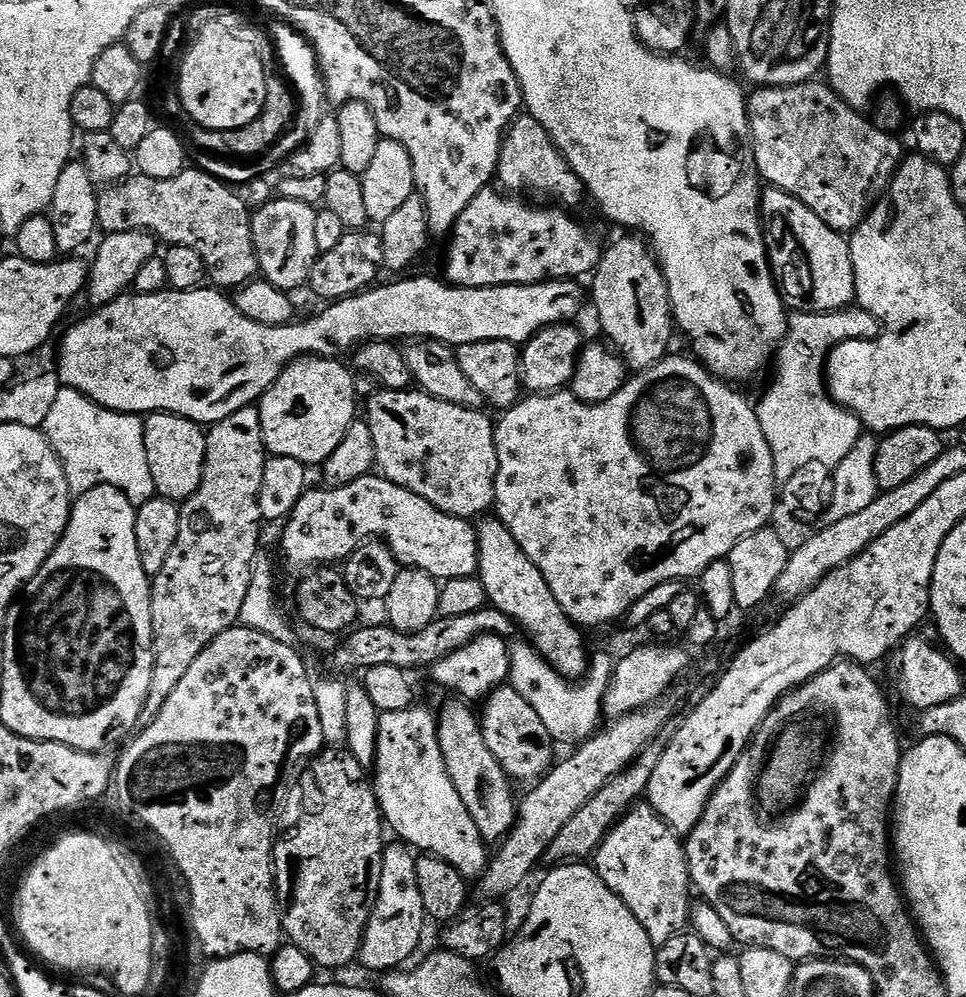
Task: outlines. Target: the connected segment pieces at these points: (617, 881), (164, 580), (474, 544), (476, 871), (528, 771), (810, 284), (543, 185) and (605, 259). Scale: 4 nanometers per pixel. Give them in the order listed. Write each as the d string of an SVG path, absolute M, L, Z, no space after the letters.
M647 802L637 803L635 808L630 809L614 825L610 834L606 834L606 838L601 842L600 848L595 854L594 867L602 878L602 882L606 882L606 886L610 886L610 890L614 890L614 894L618 894L618 898L622 898L622 902L628 907L630 914L634 914L634 918L638 918L642 930L646 930L652 944L659 946L670 942L670 938L680 935L689 927L688 855L684 853L681 837L668 827L663 818L652 809L651 804Z
M249 406L234 410L230 418L211 425L206 432L206 462L202 482L190 499L180 504L180 525L178 542L166 558L166 566L158 575L151 577L152 601L150 618L152 619L152 645L154 646L154 674L150 678L150 690L140 715L140 724L154 722L166 706L166 698L174 694L174 686L182 682L186 670L194 663L194 658L226 630L237 627L242 614L242 602L250 590L252 568L257 564L260 552L260 524L265 523L260 509L260 491L262 490L262 470L266 459L262 418L260 409Z
M369 474L349 484L319 487L304 493L283 525L284 537L280 544L284 547L285 558L294 567L312 570L317 566L335 565L347 560L349 554L365 540L379 538L387 543L401 566L429 572L438 582L476 576L479 573L478 538L475 527L467 519L438 511L426 498L396 485L381 474Z
M413 706L406 710L380 713L375 772L374 787L376 800L380 803L380 814L384 817L385 825L391 831L393 828L403 843L421 853L431 854L450 862L450 866L454 866L454 870L458 870L466 878L483 876L485 868L488 867L490 852L478 834L478 826L474 826L474 818L470 818L470 810L466 810L466 802L458 798L458 790L454 790L454 782L450 782L450 774L446 770L446 762L442 758L438 742L433 709Z
M501 686L493 690L483 701L482 707L478 715L482 738L486 738L486 747L490 749L490 754L498 758L502 770L513 781L521 780L524 786L535 785L537 780L541 780L552 769L557 759L552 735L550 730L546 730L542 718L538 718L530 702L526 702L526 698L522 698L522 694L518 694L518 690L511 686Z
M768 186L760 197L760 218L772 274L789 309L840 312L856 300L852 245L841 233L826 226L810 206L798 202L798 198L786 194L786 190Z
M521 114L508 125L500 157L496 167L495 179L500 180L499 187L508 194L527 194L532 198L545 196L545 201L555 202L568 210L576 210L586 200L584 183L574 174L570 162L553 142L546 126L538 122L538 118Z
M624 234L609 248L607 245L591 280L590 304L596 307L600 328L612 339L611 347L623 356L629 369L649 368L669 355L674 333L672 302L664 271L647 239Z

